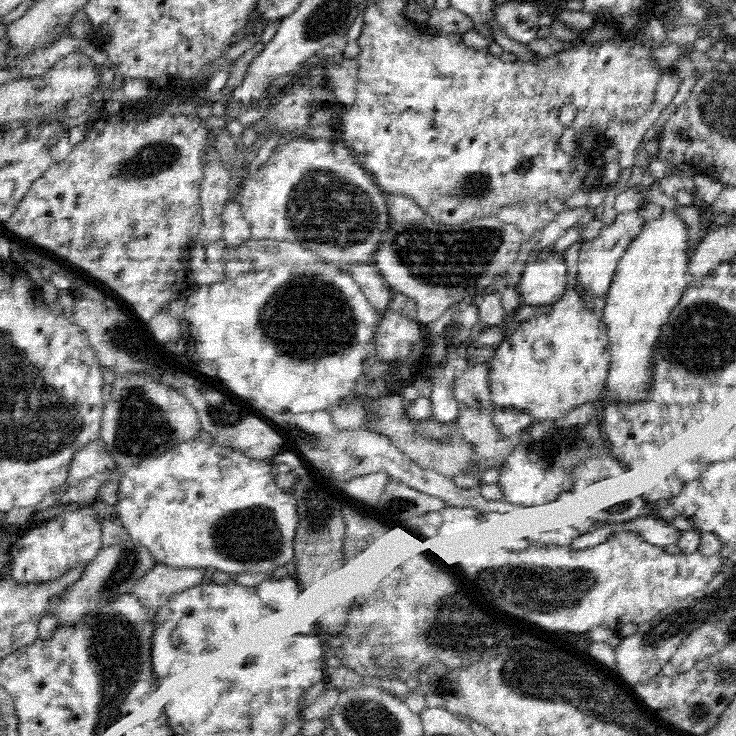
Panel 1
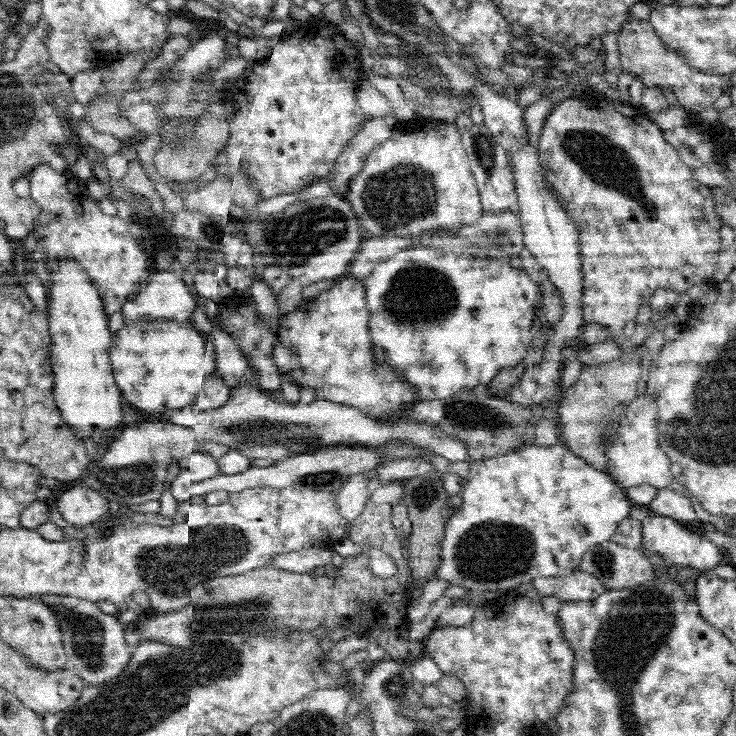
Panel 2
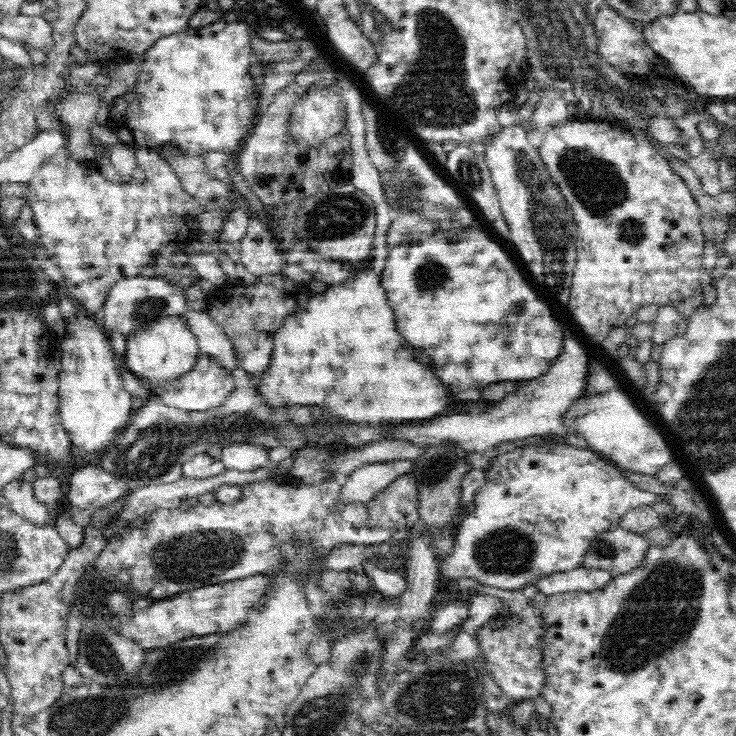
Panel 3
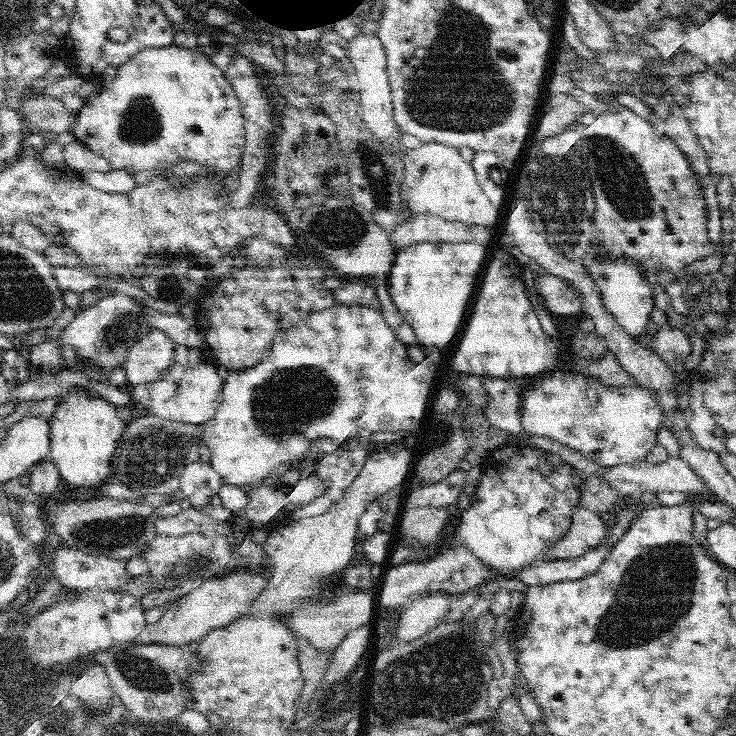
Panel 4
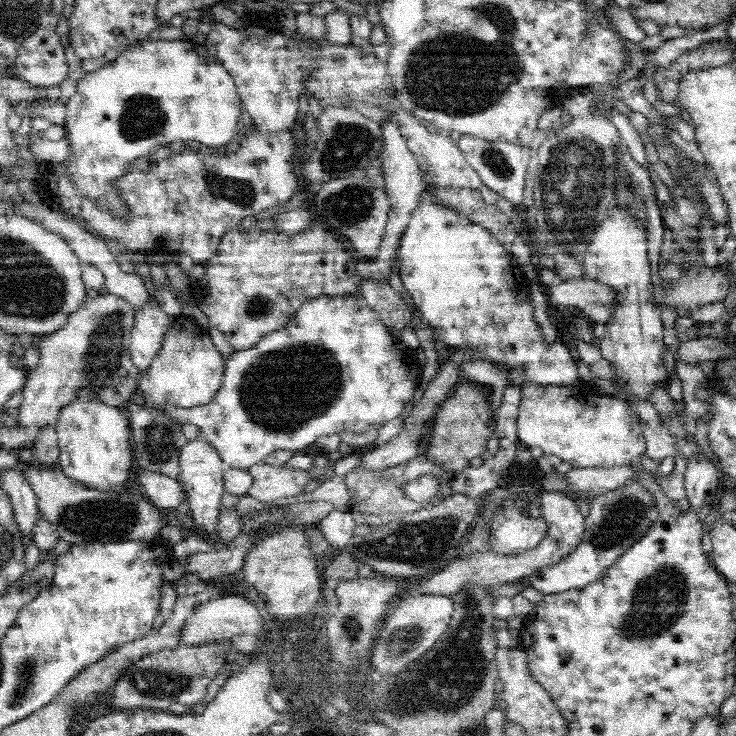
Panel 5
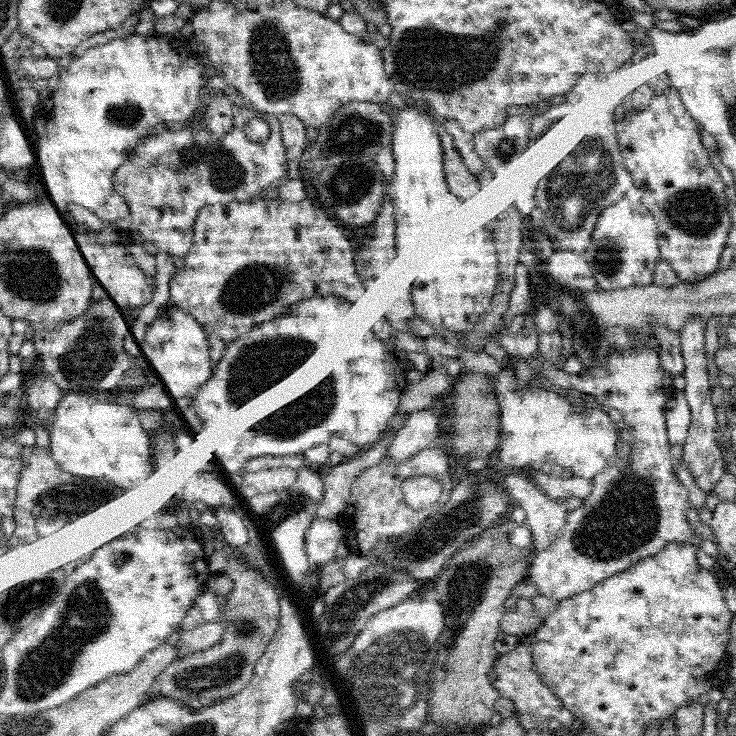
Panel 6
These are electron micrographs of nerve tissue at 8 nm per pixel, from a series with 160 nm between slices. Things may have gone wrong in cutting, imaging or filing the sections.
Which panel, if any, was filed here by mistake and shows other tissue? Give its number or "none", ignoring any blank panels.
none

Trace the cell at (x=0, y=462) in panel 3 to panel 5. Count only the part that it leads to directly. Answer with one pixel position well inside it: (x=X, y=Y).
(x=92, y=352)

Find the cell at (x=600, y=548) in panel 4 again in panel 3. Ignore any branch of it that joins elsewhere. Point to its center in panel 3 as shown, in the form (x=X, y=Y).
(x=581, y=579)

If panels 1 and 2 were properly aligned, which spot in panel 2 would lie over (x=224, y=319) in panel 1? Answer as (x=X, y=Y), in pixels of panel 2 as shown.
(x=497, y=308)

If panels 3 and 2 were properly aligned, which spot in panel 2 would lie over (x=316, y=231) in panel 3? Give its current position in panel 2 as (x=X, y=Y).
(x=305, y=231)

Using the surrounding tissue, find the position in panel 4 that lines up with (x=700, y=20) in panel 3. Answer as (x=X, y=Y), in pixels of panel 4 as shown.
(x=682, y=20)

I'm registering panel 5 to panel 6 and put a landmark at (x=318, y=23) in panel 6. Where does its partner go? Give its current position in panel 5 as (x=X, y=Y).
(x=333, y=30)

